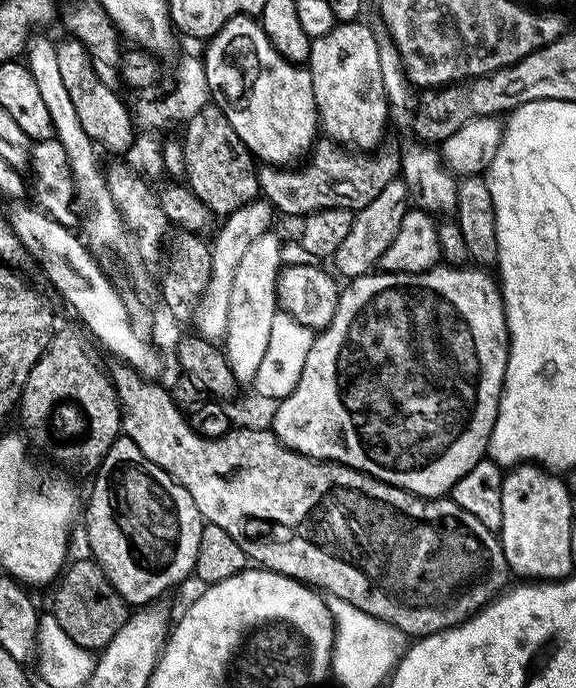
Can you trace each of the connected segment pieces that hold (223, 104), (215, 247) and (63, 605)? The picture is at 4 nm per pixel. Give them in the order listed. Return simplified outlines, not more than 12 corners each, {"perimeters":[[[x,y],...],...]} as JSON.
{"perimeters":[[[230,18],[202,52],[211,103],[257,161],[318,139],[312,75]],[[257,198],[223,217],[200,296],[199,339],[223,341],[230,286],[250,242],[273,227]],[[74,560],[50,612],[75,644],[102,650],[130,608],[95,560]]]}

